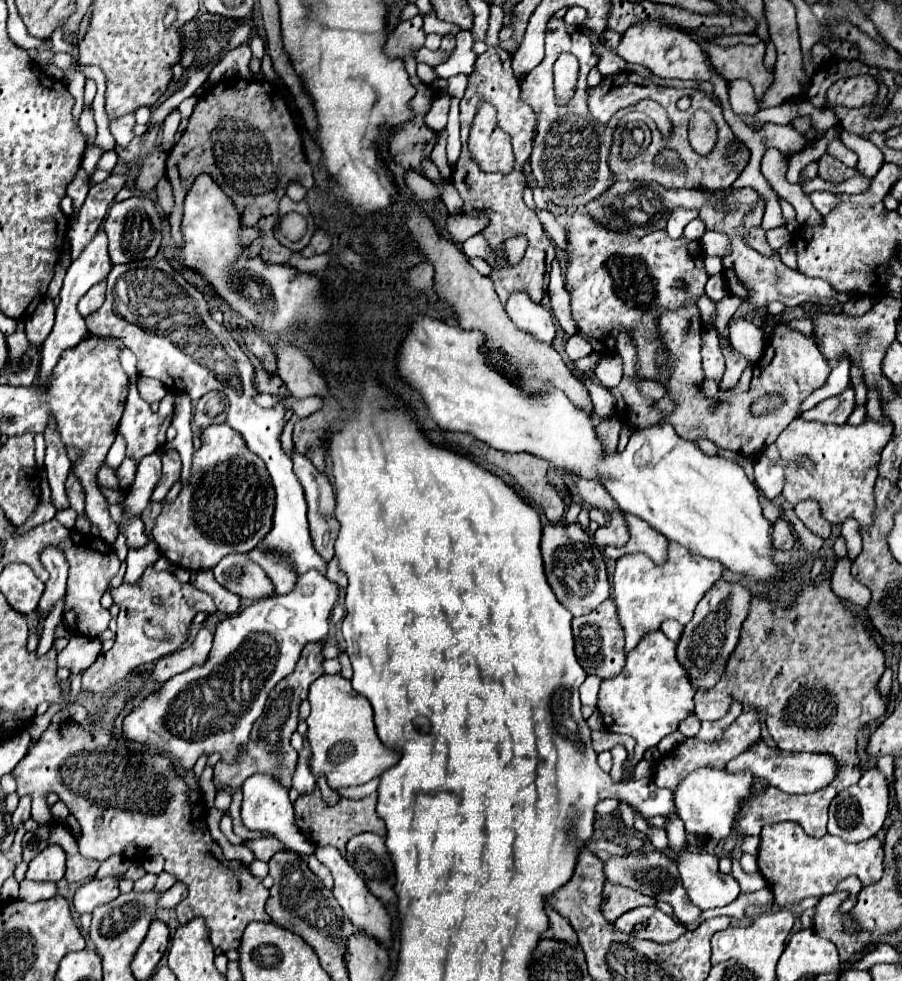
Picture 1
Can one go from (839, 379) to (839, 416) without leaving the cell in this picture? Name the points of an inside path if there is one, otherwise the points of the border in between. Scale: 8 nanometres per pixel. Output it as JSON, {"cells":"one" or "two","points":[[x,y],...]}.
{"cells":"two","points":[[801,411],[812,409],[813,407],[815,407],[815,405],[817,405],[817,403],[820,403],[825,399],[840,395],[850,385]]}

